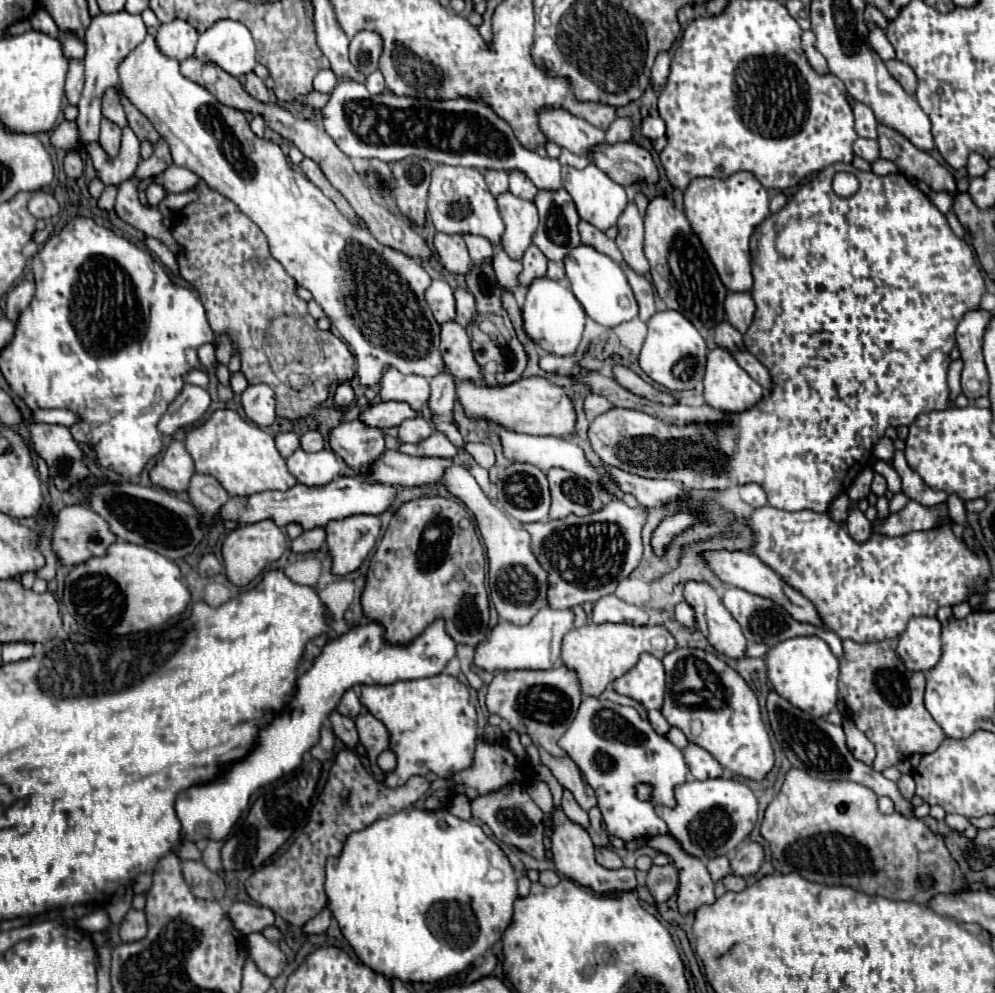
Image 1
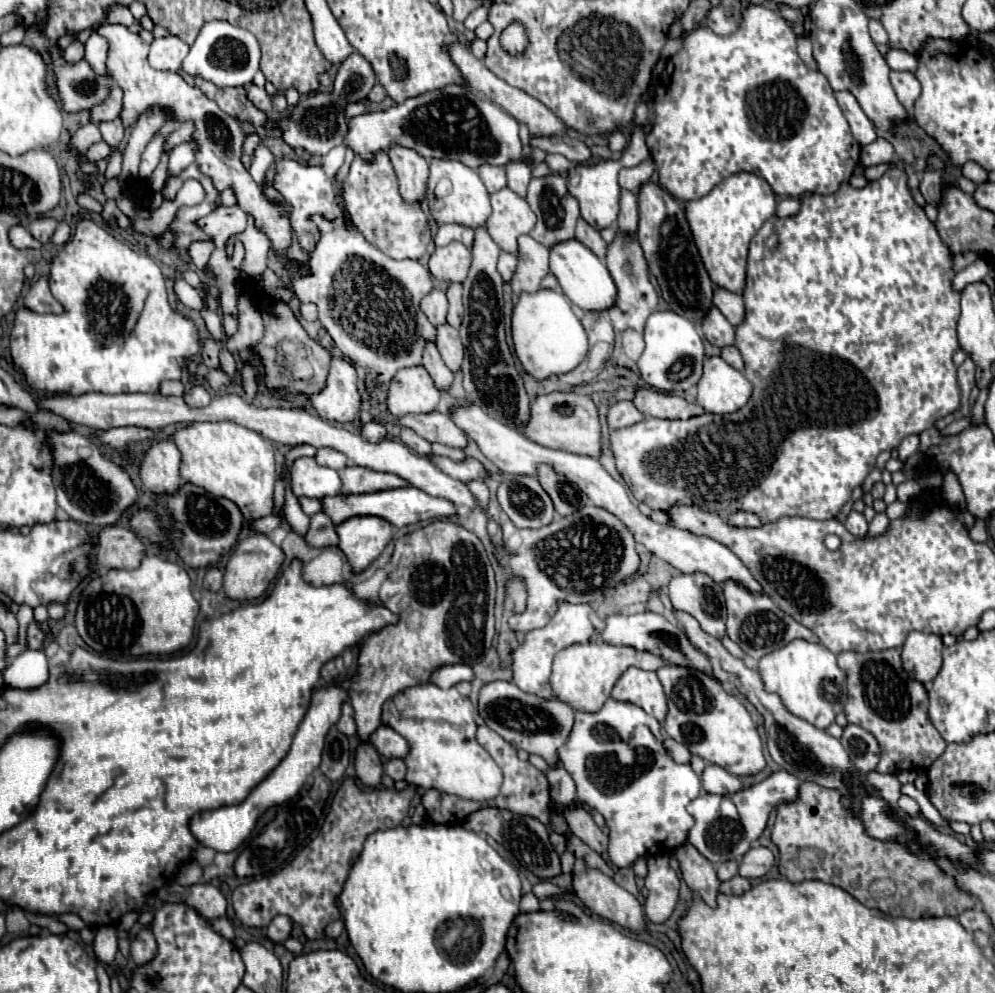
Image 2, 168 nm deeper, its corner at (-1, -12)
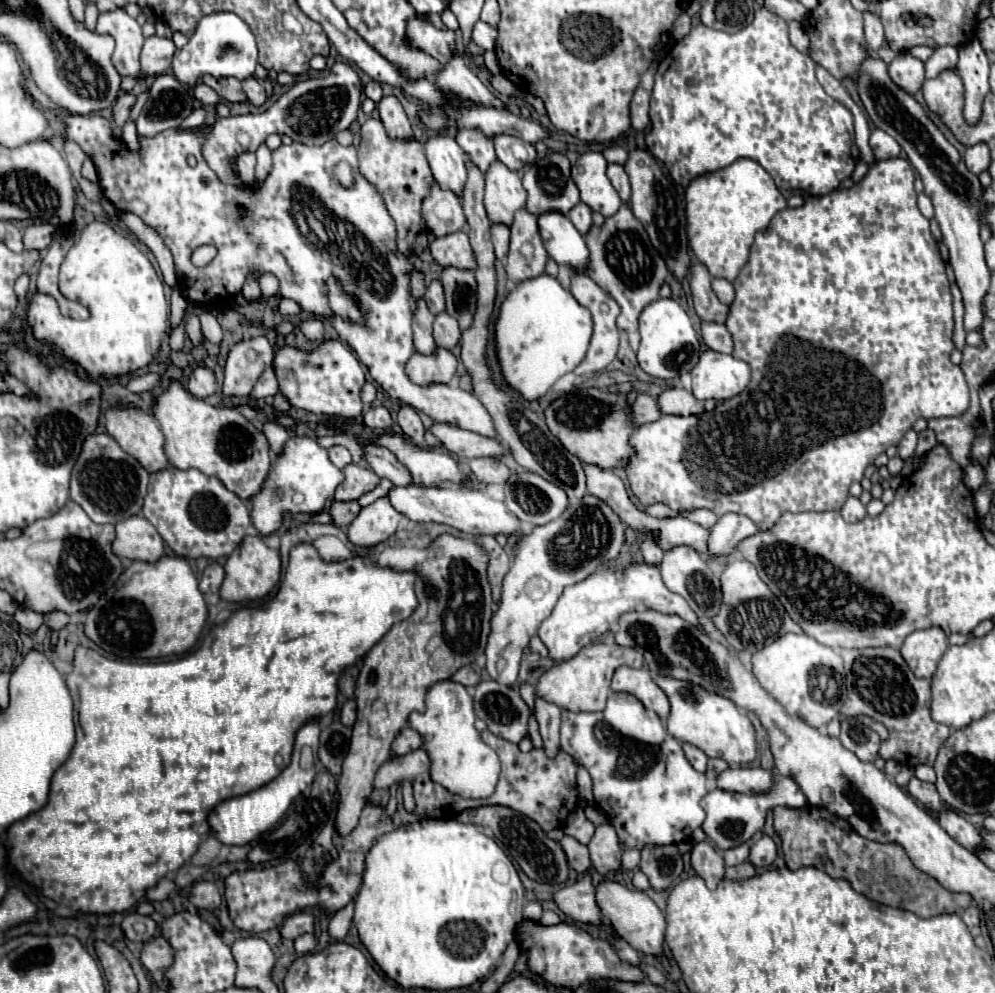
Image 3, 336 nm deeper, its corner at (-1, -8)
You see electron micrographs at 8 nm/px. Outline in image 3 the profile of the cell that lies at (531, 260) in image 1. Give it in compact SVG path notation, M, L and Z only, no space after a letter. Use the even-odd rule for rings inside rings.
M520 208L510 226L510 250L506 260L506 274L514 282L536 278L544 272L548 254L538 234L536 216Z

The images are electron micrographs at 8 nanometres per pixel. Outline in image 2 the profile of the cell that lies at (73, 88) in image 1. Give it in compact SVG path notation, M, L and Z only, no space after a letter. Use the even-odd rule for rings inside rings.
M74 40L66 50L64 50L64 58L66 62L72 66L76 62L80 62L84 58L84 44L80 40Z

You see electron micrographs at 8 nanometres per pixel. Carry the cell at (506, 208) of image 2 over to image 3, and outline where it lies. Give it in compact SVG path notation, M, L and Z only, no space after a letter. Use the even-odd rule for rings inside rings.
M500 160L492 162L484 176L486 176L484 206L488 218L492 222L508 222L510 226L514 212L520 210L520 206L526 206L526 190L522 186L520 176L512 172L508 166L504 166Z

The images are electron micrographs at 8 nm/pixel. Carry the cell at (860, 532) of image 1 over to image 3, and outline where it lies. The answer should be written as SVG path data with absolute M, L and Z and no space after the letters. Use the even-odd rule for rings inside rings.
M848 496L848 500L846 500L844 506L840 508L840 514L842 514L842 518L844 518L846 522L858 522L860 518L866 516L866 506L864 506L858 498Z

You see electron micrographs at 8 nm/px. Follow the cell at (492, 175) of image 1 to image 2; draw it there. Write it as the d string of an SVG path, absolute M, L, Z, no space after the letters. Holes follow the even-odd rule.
M480 166L478 174L490 194L494 194L506 186L506 172L500 166Z

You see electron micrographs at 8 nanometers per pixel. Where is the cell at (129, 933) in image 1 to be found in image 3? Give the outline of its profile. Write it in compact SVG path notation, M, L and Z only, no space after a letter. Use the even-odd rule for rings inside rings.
M156 936L144 944L140 952L140 962L150 970L150 974L162 974L174 962L172 946L162 936Z

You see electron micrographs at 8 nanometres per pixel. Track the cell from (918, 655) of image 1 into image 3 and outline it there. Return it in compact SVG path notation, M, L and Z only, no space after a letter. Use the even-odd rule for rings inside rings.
M940 628L916 630L902 644L902 658L918 678L930 678L948 648L948 638Z

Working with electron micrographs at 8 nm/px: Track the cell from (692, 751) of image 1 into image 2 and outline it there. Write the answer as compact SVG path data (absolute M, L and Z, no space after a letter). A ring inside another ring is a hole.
M708 764L702 772L702 788L710 794L732 796L742 788L742 782L738 776L728 774L724 768L720 768L716 764Z

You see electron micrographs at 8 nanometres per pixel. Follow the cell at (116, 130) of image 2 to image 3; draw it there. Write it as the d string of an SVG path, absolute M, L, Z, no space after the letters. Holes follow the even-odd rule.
M122 94L114 106L114 122L118 126L124 126L124 122L130 118L130 110L136 104L136 96L134 94Z

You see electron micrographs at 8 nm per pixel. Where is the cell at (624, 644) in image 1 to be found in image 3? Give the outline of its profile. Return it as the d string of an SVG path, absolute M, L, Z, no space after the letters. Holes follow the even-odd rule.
M590 644L584 650L580 650L570 660L554 664L550 670L546 670L538 684L536 694L544 698L546 702L556 704L558 708L570 710L570 712L596 712L604 710L608 694L610 694L610 680L618 666L630 666L630 668L642 668L644 658L632 648L620 648L620 646L606 646L606 644Z

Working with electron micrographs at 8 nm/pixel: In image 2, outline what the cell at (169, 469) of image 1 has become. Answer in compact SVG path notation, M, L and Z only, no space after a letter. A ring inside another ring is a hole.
M172 440L156 442L144 456L140 480L152 494L172 496L182 486L180 476L182 454Z

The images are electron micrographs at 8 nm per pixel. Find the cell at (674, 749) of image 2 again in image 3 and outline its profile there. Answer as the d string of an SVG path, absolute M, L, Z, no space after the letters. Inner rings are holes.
M682 744L682 748L684 748L686 758L692 762L692 766L694 766L698 772L706 772L708 756L706 756L700 748L696 748L696 746L692 746L692 744Z

